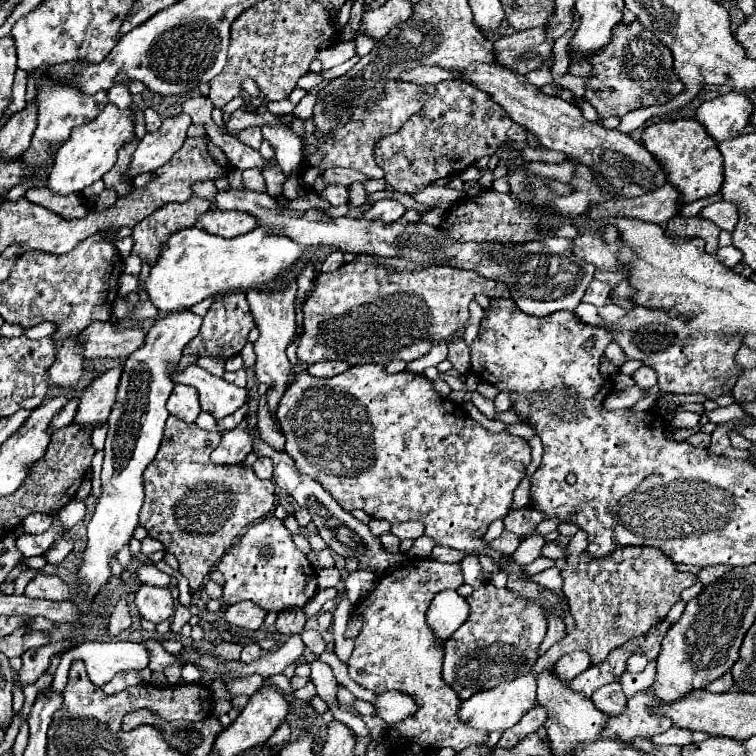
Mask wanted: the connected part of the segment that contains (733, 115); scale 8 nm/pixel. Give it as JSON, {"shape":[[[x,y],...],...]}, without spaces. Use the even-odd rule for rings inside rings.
{"shape":[[[732,91],[702,103],[696,109],[696,119],[716,143],[722,143],[732,139],[748,123],[752,111],[752,101],[744,93]]]}

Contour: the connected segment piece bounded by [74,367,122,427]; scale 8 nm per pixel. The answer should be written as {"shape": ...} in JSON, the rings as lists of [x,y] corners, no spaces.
{"shape":[[[122,367],[110,369],[102,375],[98,375],[82,393],[80,407],[76,413],[74,423],[78,425],[96,425],[104,423],[112,411],[112,405],[116,403],[116,391],[120,383]]]}

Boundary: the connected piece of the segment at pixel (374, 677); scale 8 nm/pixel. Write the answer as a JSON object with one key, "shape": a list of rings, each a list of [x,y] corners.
{"shape":[[[414,559],[398,569],[382,575],[374,591],[354,605],[352,613],[364,619],[362,633],[354,639],[354,651],[348,661],[350,677],[366,689],[396,689],[416,697],[419,709],[409,718],[392,725],[385,739],[388,748],[420,742],[425,750],[452,747],[460,753],[472,745],[486,745],[488,731],[472,729],[460,721],[460,699],[454,689],[442,679],[444,641],[432,633],[426,623],[426,611],[434,595],[442,589],[458,589],[463,583],[460,565],[438,563],[434,559]]]}

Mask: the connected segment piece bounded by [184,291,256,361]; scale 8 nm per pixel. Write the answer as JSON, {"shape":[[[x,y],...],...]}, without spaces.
{"shape":[[[242,291],[224,293],[220,295],[214,305],[204,315],[204,323],[200,327],[200,333],[184,347],[184,355],[196,355],[196,357],[220,357],[230,359],[242,351],[242,347],[248,341],[248,333],[256,327],[254,317],[250,313],[250,305],[246,301],[246,295]]]}

